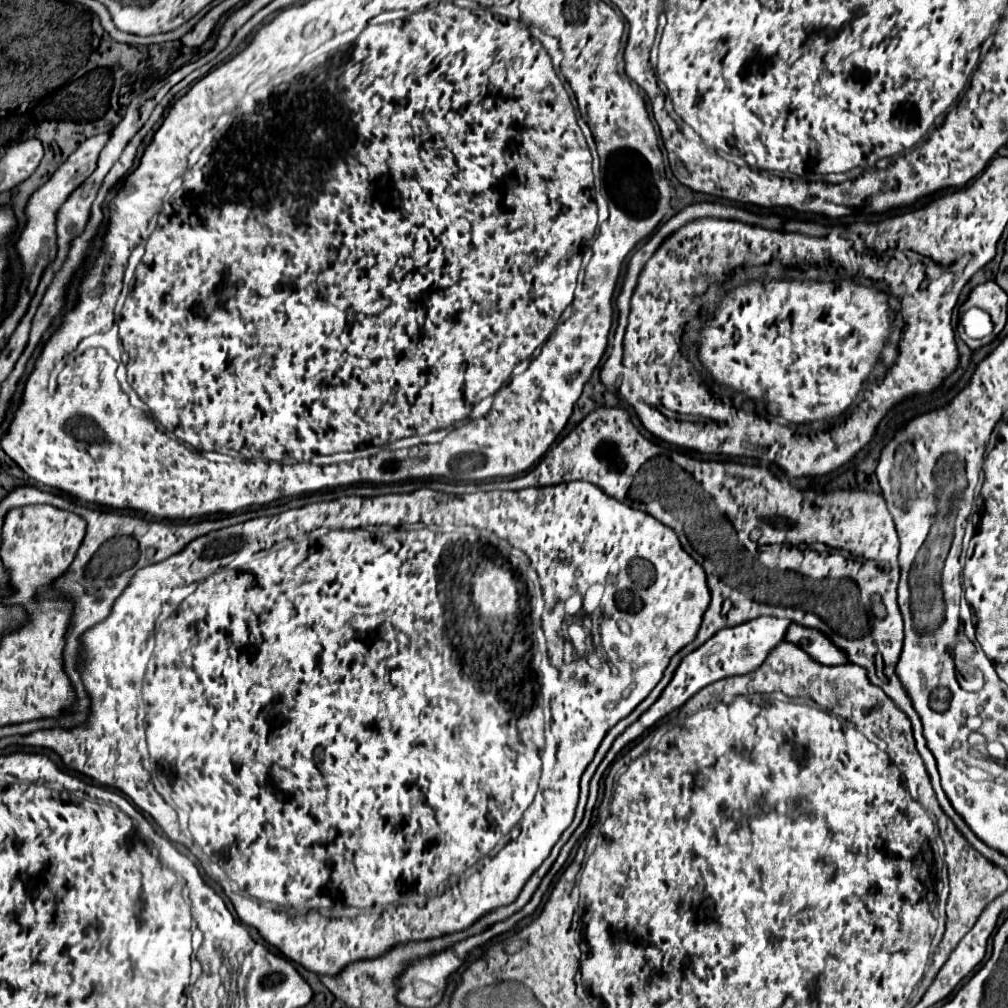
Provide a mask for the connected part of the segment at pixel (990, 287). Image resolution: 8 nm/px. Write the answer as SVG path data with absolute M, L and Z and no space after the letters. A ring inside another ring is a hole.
M989 280L989 282L983 282L979 286L975 286L969 294L969 298L963 302L963 304L969 304L969 306L979 306L983 308L985 312L989 312L991 316L991 322L993 322L993 334L987 336L983 342L991 342L1005 326L1005 306L1007 306L1007 294L997 286L997 282Z

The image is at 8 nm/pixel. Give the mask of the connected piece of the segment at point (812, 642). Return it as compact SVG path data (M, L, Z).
M791 624L789 632L785 634L785 640L799 644L799 648L803 648L815 662L821 662L825 666L837 666L847 662L845 654L839 648L835 648L835 644L831 644L831 640L819 630Z

